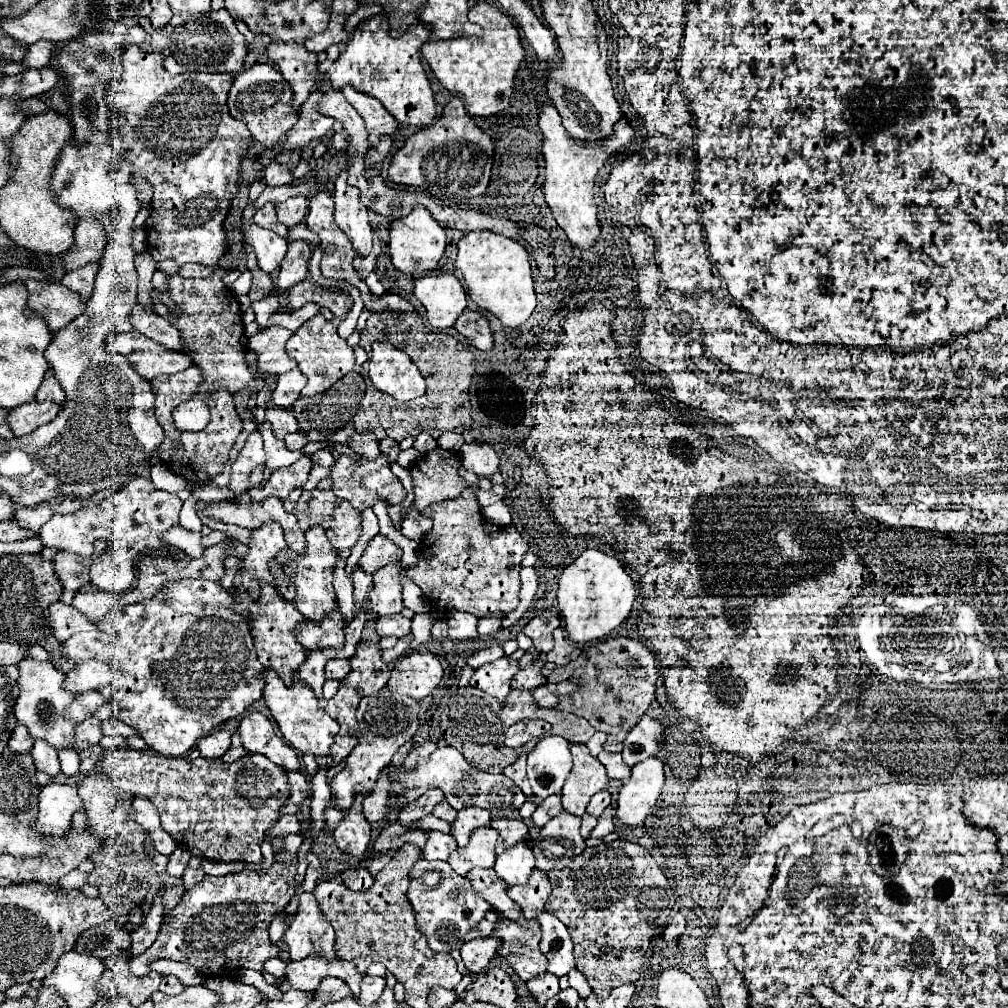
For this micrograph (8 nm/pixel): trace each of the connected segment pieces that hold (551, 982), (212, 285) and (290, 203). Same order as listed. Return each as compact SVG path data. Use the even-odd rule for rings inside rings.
M542 973L542 975L532 977L532 979L526 983L526 987L530 989L530 993L536 997L536 1001L538 1001L540 1005L546 1005L546 1001L560 991L560 987L558 987L558 977L554 977L552 973Z
M156 269L154 279L152 279L154 311L160 317L168 319L180 331L184 351L192 357L194 365L202 371L202 377L204 377L200 391L194 397L190 397L190 401L184 401L182 405L178 405L174 411L174 423L182 431L200 431L206 427L210 419L210 407L206 405L206 397L210 397L210 393L218 389L226 389L228 393L234 395L242 389L260 391L264 387L264 379L260 379L258 373L252 373L246 361L248 339L244 335L242 311L238 307L236 297L232 297L232 293L222 283L222 275L226 271L224 269L216 269L216 271L218 275L206 277L206 279L186 279L180 275L168 277L164 271ZM166 287L168 287L170 299L178 303L178 307L184 311L182 319L172 319L170 309L164 303L160 303L160 291Z
M302 195L290 197L288 201L276 205L276 213L278 213L278 221L282 225L286 225L288 229L292 229L298 223L302 223L302 219L306 217L306 213L308 213L308 199L302 197Z

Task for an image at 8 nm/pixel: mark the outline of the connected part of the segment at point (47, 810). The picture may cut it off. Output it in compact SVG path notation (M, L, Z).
M56 783L42 787L38 807L40 811L34 829L38 829L38 833L46 833L54 837L56 835L62 837L70 829L74 813L84 809L76 787L56 785Z

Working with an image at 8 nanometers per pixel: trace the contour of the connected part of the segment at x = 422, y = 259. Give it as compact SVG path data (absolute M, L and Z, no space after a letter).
M416 205L408 217L396 219L390 223L390 257L392 265L402 273L426 273L436 269L440 257L446 249L446 233L444 227L438 225L438 221L432 217L432 213L424 205Z

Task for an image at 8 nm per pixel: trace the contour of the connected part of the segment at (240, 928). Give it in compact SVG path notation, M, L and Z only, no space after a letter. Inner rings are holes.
M296 859L292 865L280 865L274 863L268 871L262 875L250 873L250 871L240 871L240 873L230 873L224 877L212 877L206 875L200 883L196 883L192 889L186 891L182 901L170 911L170 919L164 921L160 927L160 933L156 941L142 953L130 959L130 971L134 975L148 975L150 973L150 963L158 959L172 959L172 961L182 961L192 967L196 967L202 975L212 975L212 977L224 977L230 973L230 969L256 969L264 971L264 963L270 957L278 957L280 949L268 939L268 925L274 917L274 913L282 911L290 899L296 893Z

